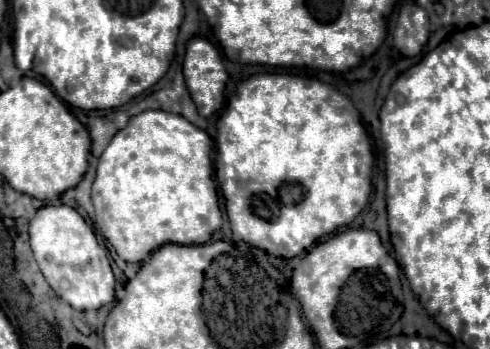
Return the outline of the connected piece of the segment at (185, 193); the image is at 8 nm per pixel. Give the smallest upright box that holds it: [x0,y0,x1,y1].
[91,111,221,263]

